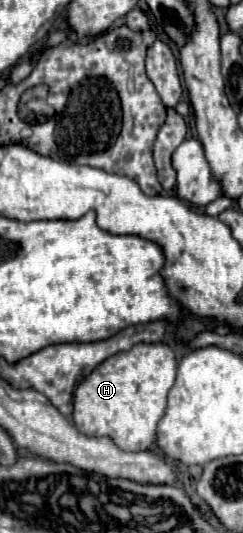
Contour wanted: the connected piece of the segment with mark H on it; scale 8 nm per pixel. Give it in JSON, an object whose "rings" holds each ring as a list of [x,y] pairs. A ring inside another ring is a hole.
{"rings":[[[136,343],[130,351],[102,361],[74,391],[74,425],[90,437],[110,437],[124,451],[146,451],[156,441],[156,427],[166,409],[166,395],[176,379],[174,351],[164,343]]]}

